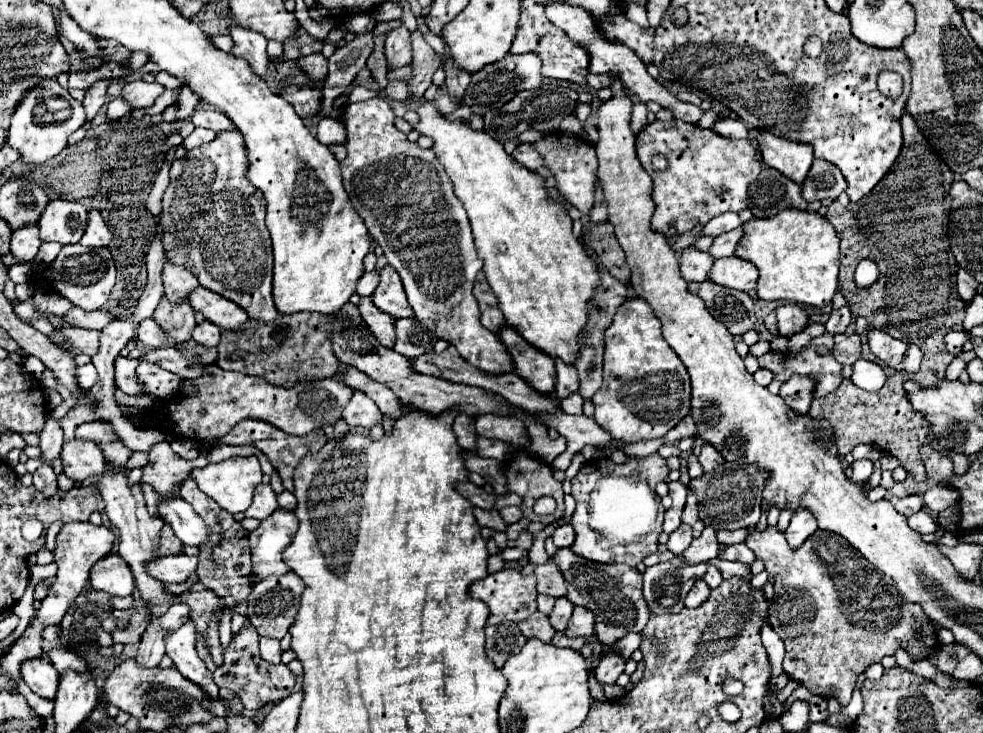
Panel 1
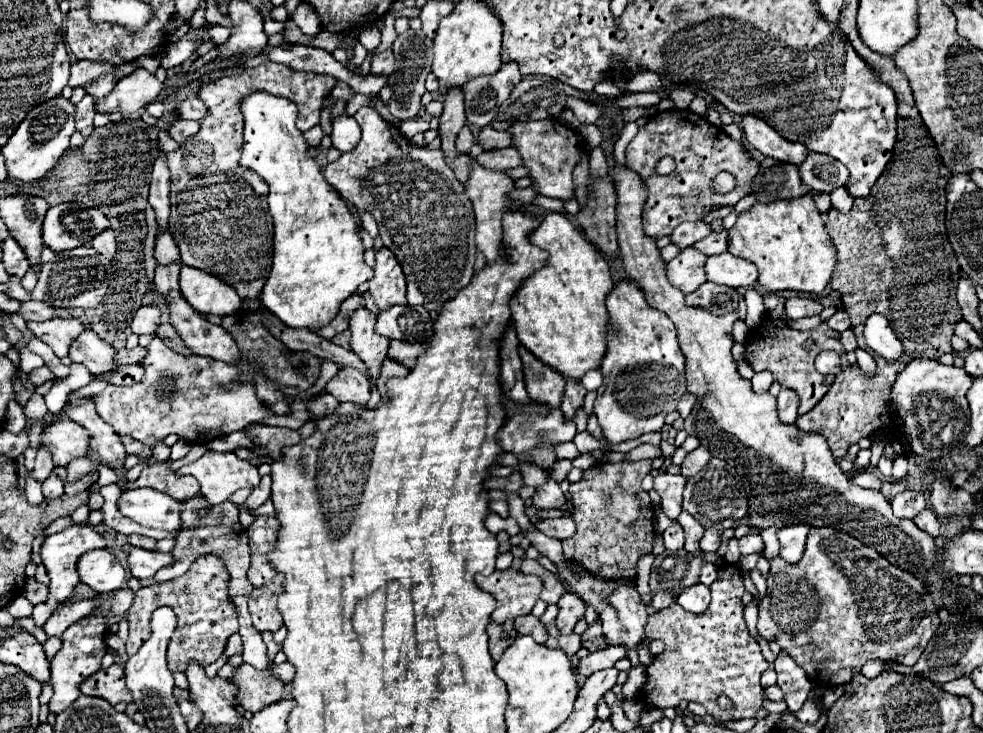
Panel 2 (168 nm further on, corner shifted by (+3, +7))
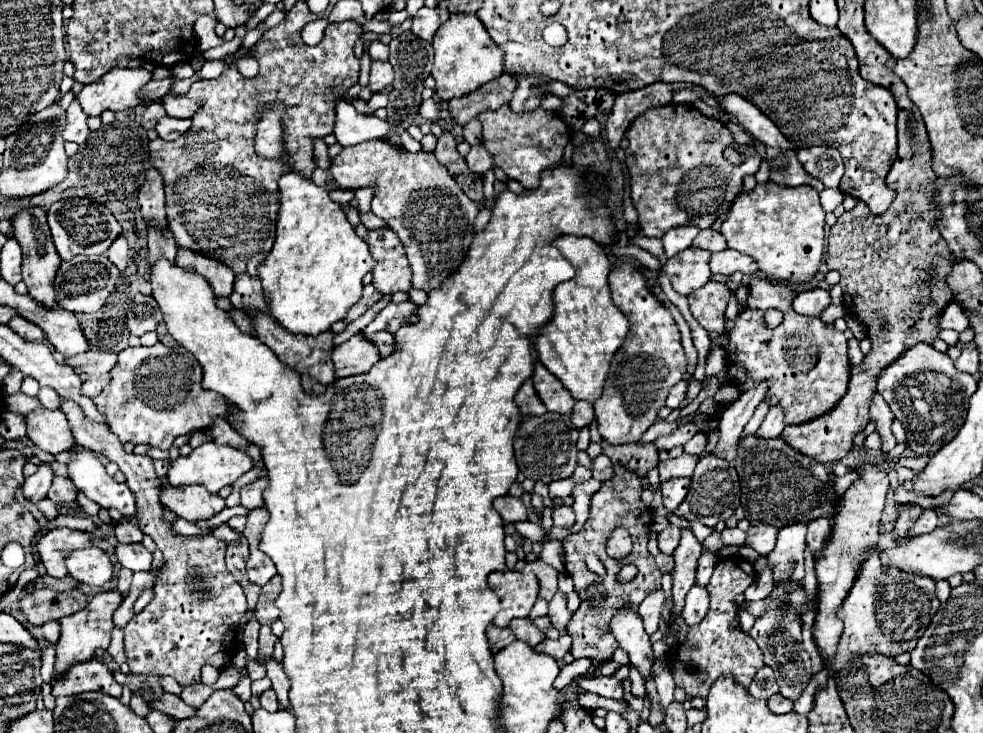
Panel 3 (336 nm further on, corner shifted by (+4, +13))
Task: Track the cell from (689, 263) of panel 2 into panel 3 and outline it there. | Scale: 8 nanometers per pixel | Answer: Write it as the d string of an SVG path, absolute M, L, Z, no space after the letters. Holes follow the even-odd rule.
M686 248L674 258L668 258L668 262L662 266L662 272L670 276L670 282L678 294L688 296L710 280L710 256L712 254L708 250Z

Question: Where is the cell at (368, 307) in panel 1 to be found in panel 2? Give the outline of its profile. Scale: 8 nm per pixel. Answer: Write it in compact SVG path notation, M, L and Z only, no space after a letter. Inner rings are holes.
M359 308L351 314L351 322L349 322L351 350L365 362L369 380L373 384L369 408L375 408L375 404L381 400L375 386L377 386L377 378L381 372L381 364L387 358L387 346L389 346L389 340L375 332L375 320L377 316L371 314L367 308Z

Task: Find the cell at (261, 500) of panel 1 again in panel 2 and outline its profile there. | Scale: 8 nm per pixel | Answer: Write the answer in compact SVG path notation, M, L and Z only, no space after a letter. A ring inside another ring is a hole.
M263 476L261 482L259 482L259 486L257 486L257 488L251 492L251 496L247 498L245 508L249 508L249 510L259 508L265 500L269 500L269 496L271 496L271 476Z

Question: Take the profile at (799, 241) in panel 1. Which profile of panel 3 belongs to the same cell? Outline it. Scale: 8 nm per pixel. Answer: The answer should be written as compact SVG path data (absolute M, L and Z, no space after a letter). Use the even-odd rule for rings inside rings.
M766 182L732 202L720 232L728 248L752 256L768 280L806 284L816 278L824 254L824 208L812 186L786 188Z

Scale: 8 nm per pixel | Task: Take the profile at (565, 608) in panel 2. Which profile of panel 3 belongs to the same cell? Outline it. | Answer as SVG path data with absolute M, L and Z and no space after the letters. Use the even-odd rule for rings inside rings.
M556 592L556 594L554 594L554 598L550 600L550 612L548 612L548 616L550 616L552 624L554 624L560 632L566 630L566 624L570 622L572 612L570 612L568 606L566 606L566 594L564 594L564 592Z

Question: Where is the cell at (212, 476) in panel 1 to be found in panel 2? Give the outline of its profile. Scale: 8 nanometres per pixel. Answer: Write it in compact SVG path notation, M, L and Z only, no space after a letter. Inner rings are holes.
M207 450L199 460L181 466L177 476L195 476L201 494L209 500L209 504L225 502L239 488L255 488L259 484L257 468L239 460L233 452L217 452Z

